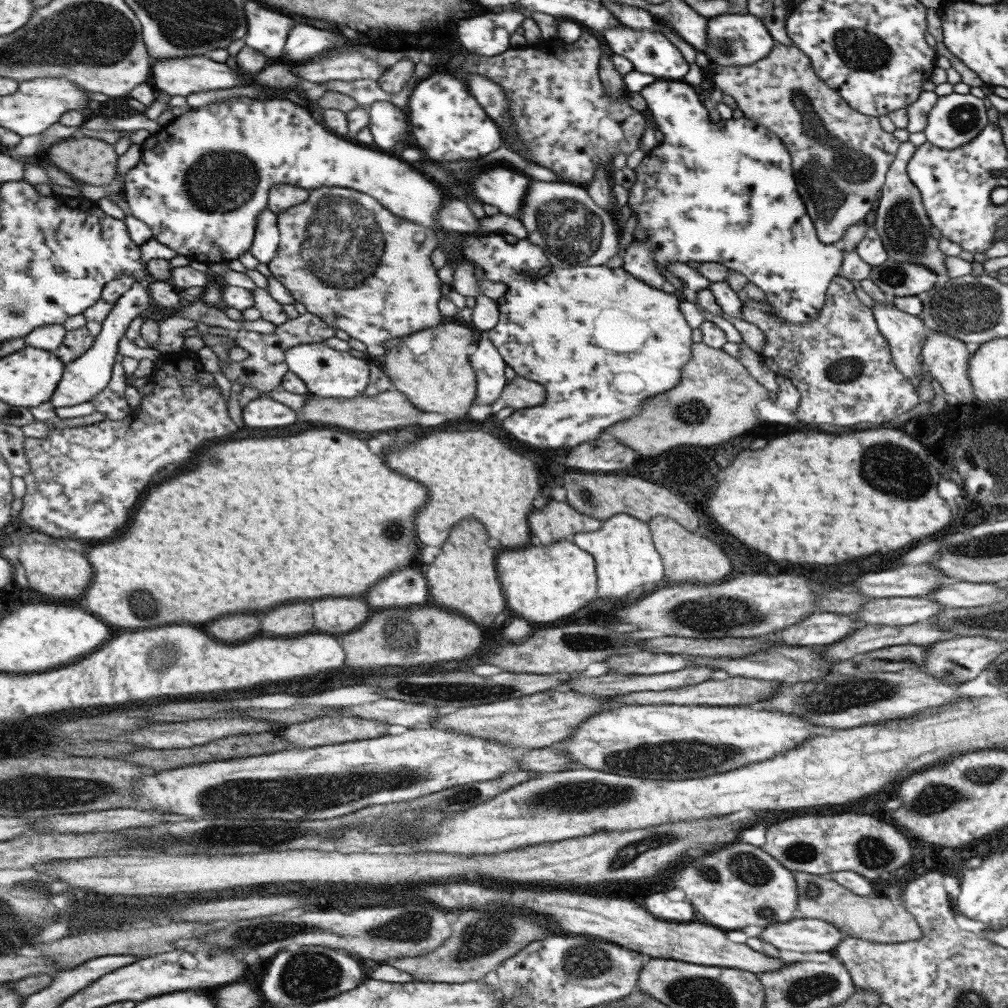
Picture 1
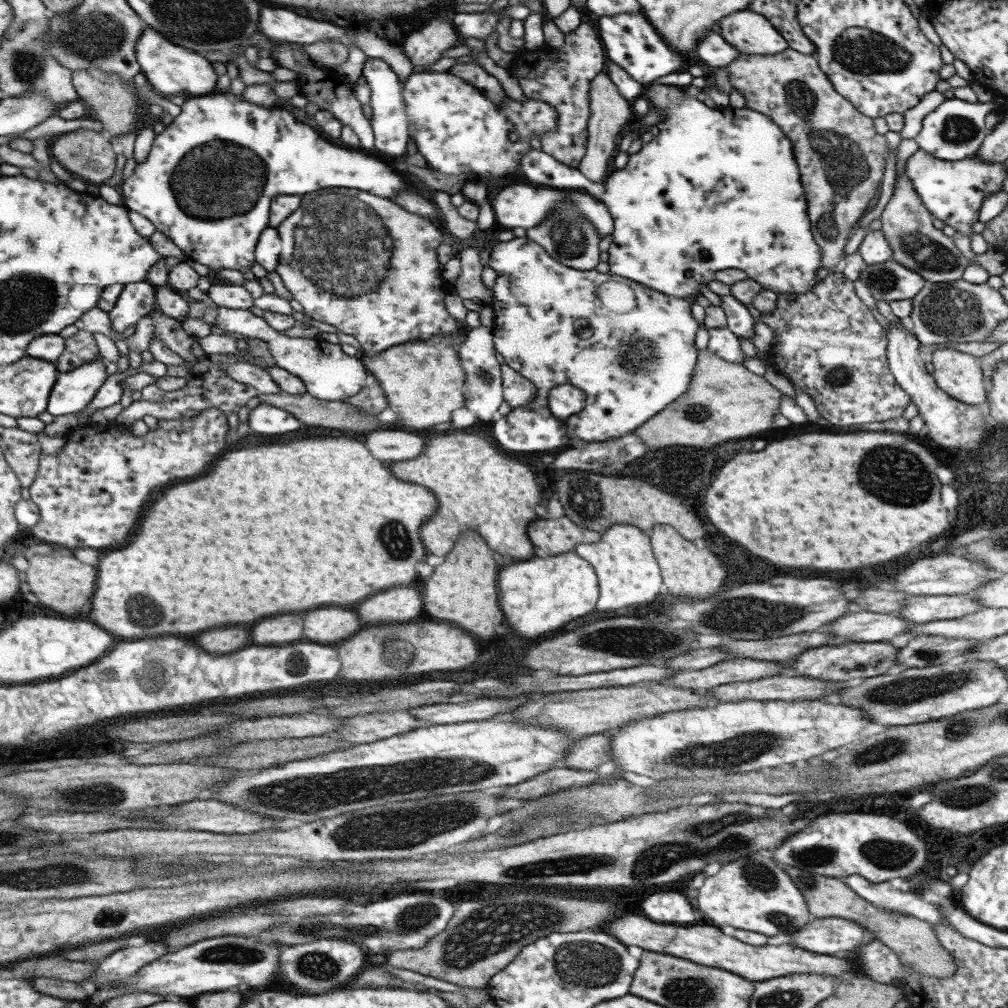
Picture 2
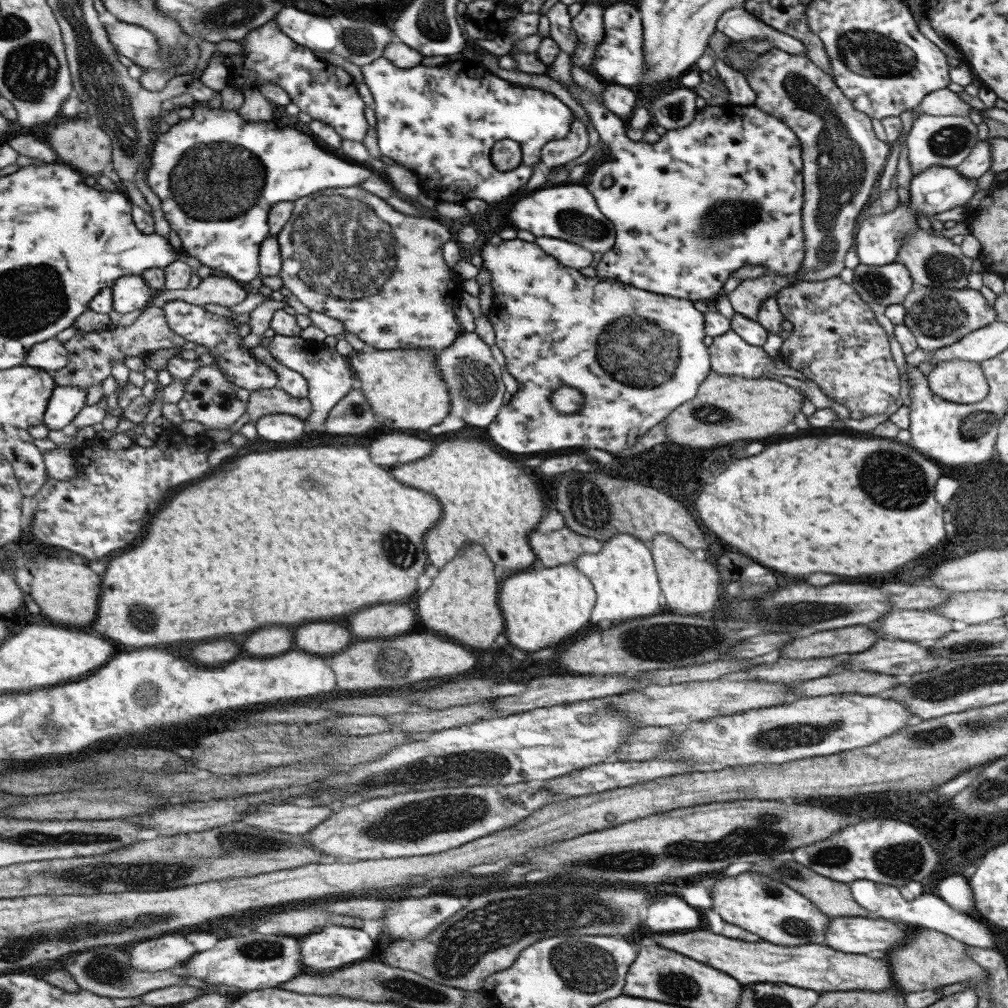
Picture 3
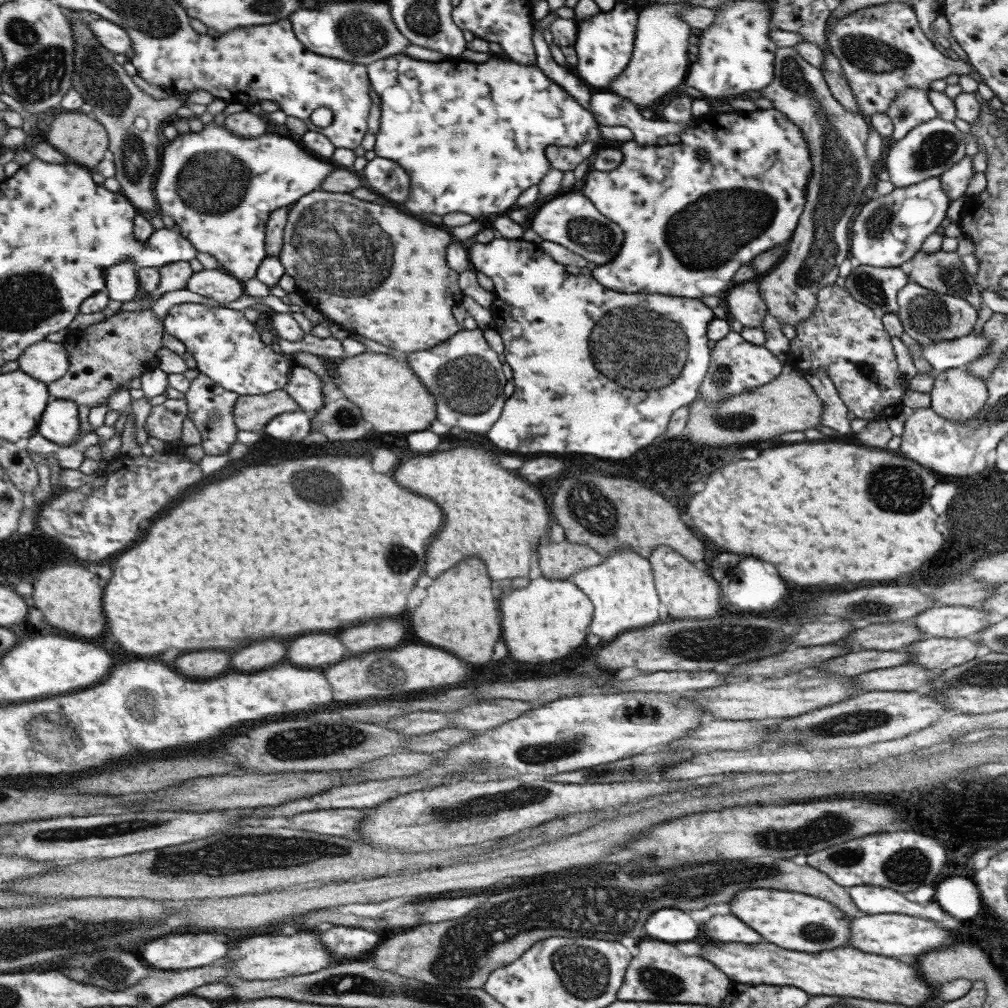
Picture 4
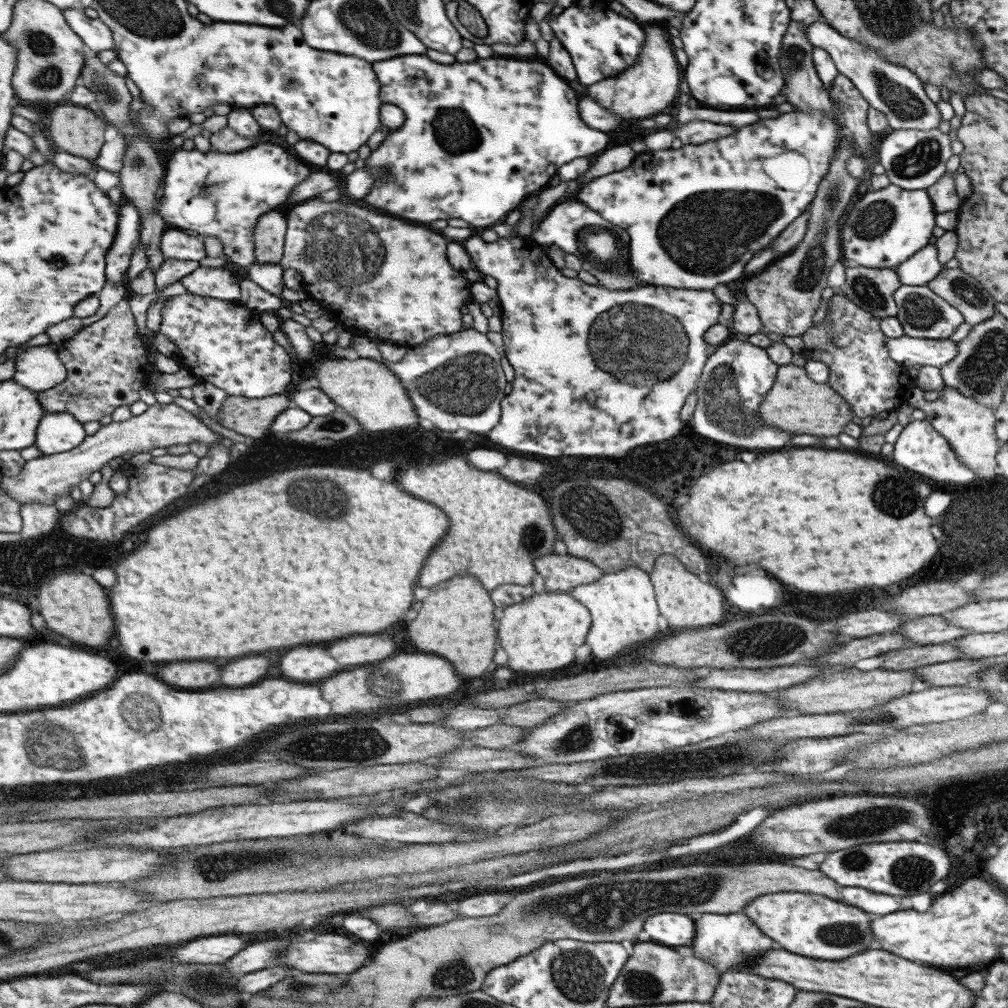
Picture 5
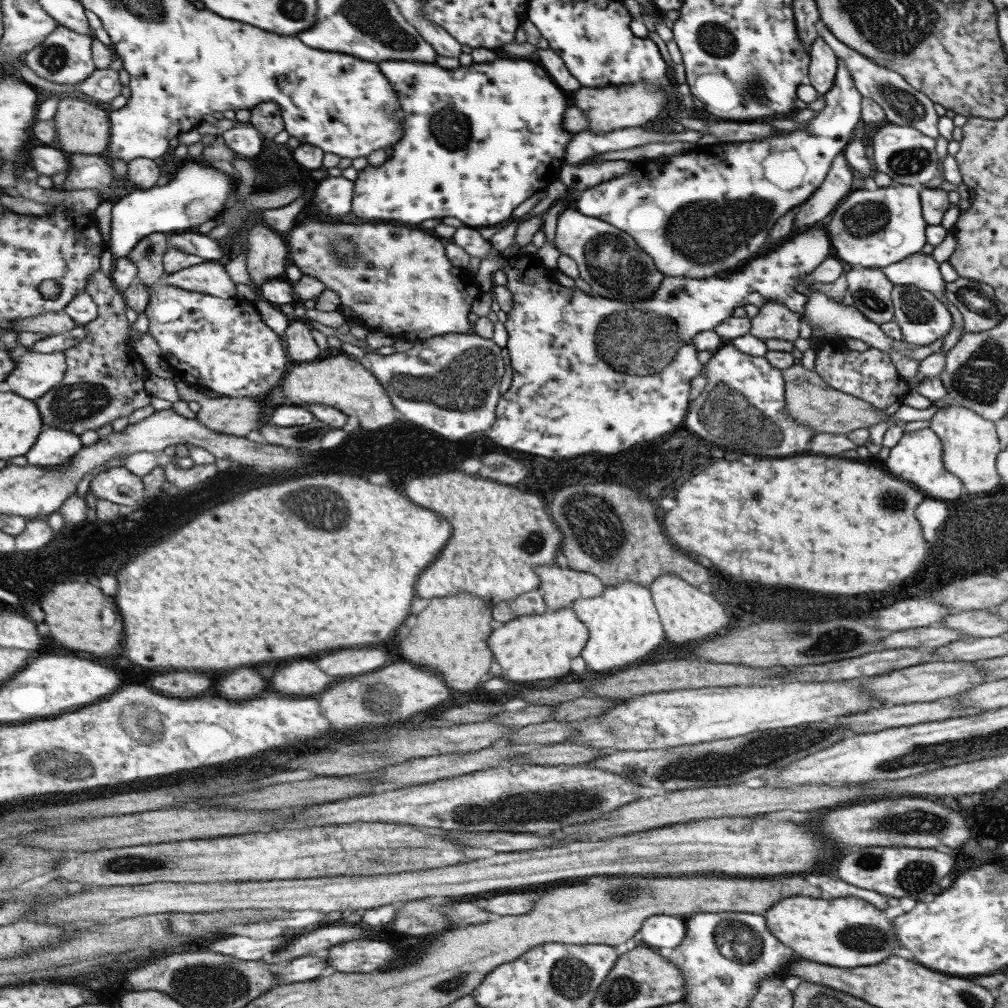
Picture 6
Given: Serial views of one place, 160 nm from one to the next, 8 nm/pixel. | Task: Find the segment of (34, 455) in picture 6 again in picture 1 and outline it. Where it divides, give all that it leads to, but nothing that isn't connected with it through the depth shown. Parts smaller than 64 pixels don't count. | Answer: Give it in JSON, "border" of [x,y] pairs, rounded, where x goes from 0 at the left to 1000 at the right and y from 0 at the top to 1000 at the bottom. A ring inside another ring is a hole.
{"border":[[[135,279],[128,290],[117,296],[117,299],[113,302],[113,307],[103,317],[100,331],[96,333],[92,345],[88,346],[81,354],[75,355],[72,359],[65,361],[65,369],[51,397],[57,405],[61,405],[61,403],[76,403],[76,401],[82,401],[82,399],[90,399],[91,395],[94,395],[103,385],[108,383],[110,371],[112,371],[112,361],[116,359],[114,355],[119,350],[120,337],[126,331],[128,321],[136,313],[142,315],[147,311],[146,308],[150,306],[150,295],[146,281],[137,281]]]}

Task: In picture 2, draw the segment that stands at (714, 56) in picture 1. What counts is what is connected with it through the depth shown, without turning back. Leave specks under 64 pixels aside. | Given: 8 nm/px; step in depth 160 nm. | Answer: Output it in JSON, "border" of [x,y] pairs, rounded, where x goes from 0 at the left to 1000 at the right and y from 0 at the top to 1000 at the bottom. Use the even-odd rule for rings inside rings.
{"border":[[[741,8],[714,18],[712,26],[713,36],[735,53],[769,54],[782,47],[774,32],[757,15]]]}

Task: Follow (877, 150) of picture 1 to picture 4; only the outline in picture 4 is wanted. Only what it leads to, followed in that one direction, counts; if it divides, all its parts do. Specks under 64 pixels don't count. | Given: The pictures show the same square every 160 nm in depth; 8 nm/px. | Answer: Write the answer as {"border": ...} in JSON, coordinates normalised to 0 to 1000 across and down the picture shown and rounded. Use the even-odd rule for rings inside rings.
{"border":[[[786,46],[769,49],[767,67],[765,81],[758,85],[753,93],[764,99],[766,107],[777,112],[795,130],[803,148],[805,175],[801,178],[798,206],[784,240],[781,242],[779,252],[765,269],[751,276],[751,282],[753,294],[760,304],[760,310],[768,313],[774,323],[776,321],[789,323],[805,313],[810,303],[810,290],[828,280],[831,275],[831,265],[842,255],[843,238],[840,238],[842,218],[850,202],[852,203],[856,188],[868,176],[864,171],[865,161],[859,158],[861,155],[858,141],[862,128],[859,117],[852,112],[838,109],[838,106],[823,92],[815,70],[797,60],[797,57],[791,54]]]}

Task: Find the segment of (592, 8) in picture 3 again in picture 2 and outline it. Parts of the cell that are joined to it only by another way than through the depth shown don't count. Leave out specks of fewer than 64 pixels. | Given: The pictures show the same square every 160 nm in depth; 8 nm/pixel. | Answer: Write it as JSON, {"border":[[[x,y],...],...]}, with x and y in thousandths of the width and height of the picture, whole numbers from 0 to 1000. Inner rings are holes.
{"border":[[[576,22],[568,32],[560,35],[556,49],[519,48],[510,55],[511,59],[507,60],[505,70],[513,78],[519,95],[538,99],[546,103],[552,111],[551,125],[534,135],[536,148],[553,161],[571,168],[581,148],[582,122],[585,116],[584,84],[600,63],[597,42],[590,26]]]}

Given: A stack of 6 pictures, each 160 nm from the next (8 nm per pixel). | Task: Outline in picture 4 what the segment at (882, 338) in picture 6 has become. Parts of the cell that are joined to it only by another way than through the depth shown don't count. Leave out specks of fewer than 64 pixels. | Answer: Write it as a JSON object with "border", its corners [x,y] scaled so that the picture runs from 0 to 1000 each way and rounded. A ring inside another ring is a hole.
{"border":[[[961,330],[946,337],[933,338],[924,342],[911,342],[915,356],[928,367],[957,364],[982,345],[981,336],[975,330]]]}

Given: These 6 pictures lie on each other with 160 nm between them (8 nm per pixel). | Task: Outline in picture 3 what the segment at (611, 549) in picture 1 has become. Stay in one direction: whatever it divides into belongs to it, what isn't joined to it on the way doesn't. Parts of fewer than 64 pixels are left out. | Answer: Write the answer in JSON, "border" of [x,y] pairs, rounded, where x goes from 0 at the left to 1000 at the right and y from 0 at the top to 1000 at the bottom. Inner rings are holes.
{"border":[[[612,529],[595,541],[590,550],[575,550],[569,561],[586,576],[591,594],[585,607],[585,617],[595,624],[642,610],[652,609],[656,586],[643,540],[630,531]]]}

